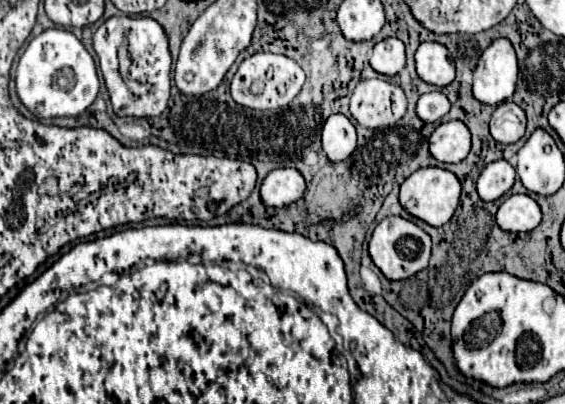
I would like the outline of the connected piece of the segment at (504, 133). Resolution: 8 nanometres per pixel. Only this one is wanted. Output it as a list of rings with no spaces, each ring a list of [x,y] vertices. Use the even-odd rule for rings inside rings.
[[[503,101],[493,111],[489,127],[495,141],[517,143],[525,135],[525,111],[513,101]]]

